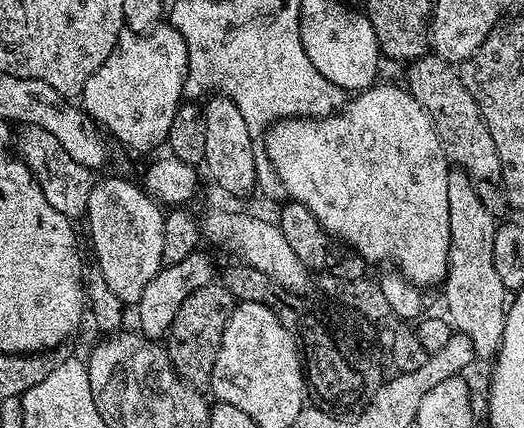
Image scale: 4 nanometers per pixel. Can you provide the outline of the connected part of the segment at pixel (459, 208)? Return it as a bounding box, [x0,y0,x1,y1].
[445,168,507,359]

